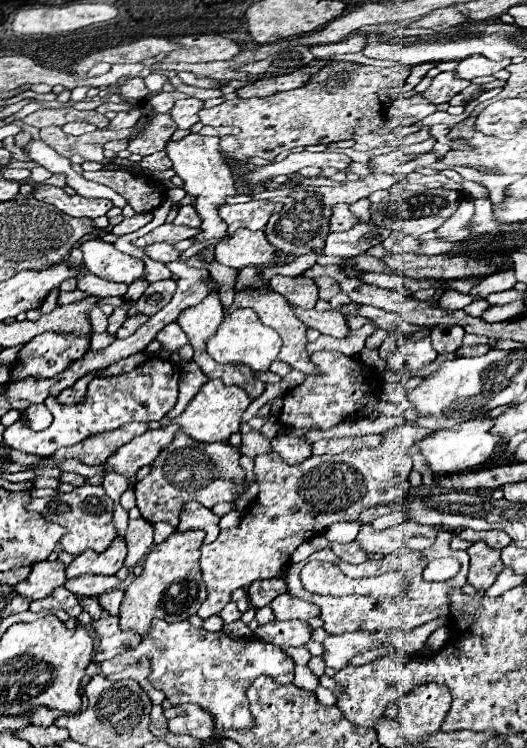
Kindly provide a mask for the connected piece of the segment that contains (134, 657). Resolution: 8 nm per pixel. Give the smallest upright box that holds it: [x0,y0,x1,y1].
[100,620,294,732]

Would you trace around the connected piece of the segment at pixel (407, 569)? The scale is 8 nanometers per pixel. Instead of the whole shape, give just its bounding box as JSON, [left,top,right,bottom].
[286,530,468,636]

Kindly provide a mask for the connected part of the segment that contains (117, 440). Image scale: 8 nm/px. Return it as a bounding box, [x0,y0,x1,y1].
[28,422,148,474]

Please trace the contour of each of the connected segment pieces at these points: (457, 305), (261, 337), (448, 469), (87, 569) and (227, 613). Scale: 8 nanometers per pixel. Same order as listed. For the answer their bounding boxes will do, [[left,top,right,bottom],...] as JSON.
[[437,290,473,311],[206,308,282,372],[416,418,498,476],[66,538,126,578],[220,602,242,624]]

